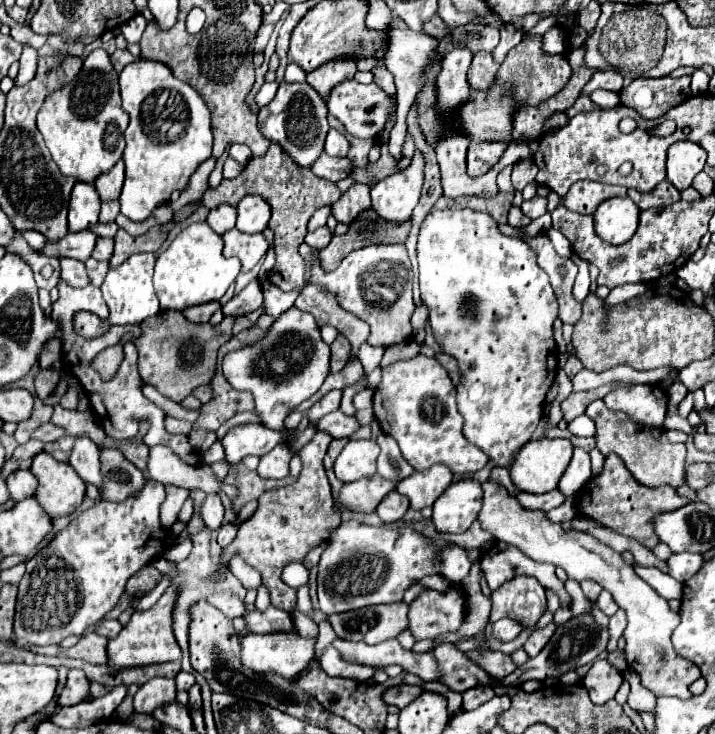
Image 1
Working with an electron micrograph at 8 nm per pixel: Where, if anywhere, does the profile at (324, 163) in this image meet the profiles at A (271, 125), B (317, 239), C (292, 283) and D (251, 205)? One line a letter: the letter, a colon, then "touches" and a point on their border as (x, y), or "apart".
A: touches (315, 159)
B: apart
C: touches (321, 177)
D: apart

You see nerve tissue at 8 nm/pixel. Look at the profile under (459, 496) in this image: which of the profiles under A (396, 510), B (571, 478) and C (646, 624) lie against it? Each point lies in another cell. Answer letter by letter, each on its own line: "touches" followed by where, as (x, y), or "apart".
A: apart
B: apart
C: touches (482, 501)

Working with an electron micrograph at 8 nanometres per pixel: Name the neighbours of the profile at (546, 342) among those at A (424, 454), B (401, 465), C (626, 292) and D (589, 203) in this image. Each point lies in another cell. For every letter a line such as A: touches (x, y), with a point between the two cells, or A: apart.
A: touches (462, 427)
B: apart
C: apart
D: apart

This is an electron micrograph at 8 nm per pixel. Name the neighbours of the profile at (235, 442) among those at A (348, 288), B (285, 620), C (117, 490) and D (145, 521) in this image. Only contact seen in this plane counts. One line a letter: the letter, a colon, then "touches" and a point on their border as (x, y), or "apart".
A: apart
B: apart
C: apart
D: apart

